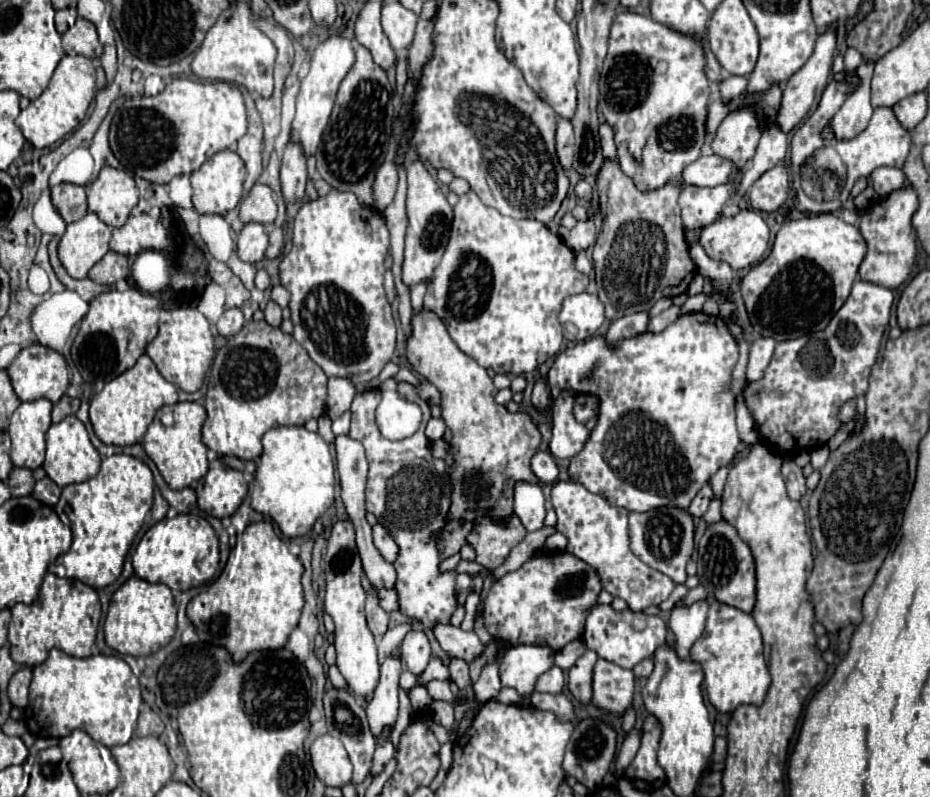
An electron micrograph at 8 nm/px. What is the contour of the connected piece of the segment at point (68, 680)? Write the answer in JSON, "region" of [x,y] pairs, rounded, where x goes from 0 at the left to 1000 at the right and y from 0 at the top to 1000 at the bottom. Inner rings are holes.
{"region":[[[57,813],[53,826],[35,838],[27,906],[31,918],[40,926],[68,926],[85,913],[102,931],[111,931],[115,939],[122,939],[137,934],[143,926],[152,883],[149,853],[130,823],[102,821],[78,826]]]}

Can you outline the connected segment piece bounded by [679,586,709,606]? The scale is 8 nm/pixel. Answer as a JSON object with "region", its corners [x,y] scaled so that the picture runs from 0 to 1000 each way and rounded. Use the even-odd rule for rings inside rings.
{"region":[[[749,735],[749,738],[745,738],[745,740],[741,740],[741,745],[739,745],[739,750],[737,753],[732,753],[730,758],[745,758],[745,755],[749,755],[749,753],[756,753],[756,750],[760,750],[762,748],[762,743],[758,740],[758,735]]]}

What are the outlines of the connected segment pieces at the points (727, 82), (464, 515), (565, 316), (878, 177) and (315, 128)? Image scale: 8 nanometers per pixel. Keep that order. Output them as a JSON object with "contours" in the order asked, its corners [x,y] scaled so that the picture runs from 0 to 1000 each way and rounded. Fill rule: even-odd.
{"contours":[[[[782,95],[775,103],[775,120],[777,125],[786,125],[803,113],[803,98],[801,95]]],[[[453,391],[444,396],[444,422],[438,427],[438,452],[442,462],[461,477],[474,494],[474,524],[478,527],[478,545],[476,552],[483,557],[478,580],[478,592],[483,595],[485,605],[485,635],[481,645],[478,660],[470,670],[470,690],[474,700],[483,700],[496,690],[496,685],[502,683],[502,673],[506,670],[509,660],[513,657],[513,650],[530,650],[530,652],[543,652],[547,645],[552,645],[552,611],[557,604],[580,606],[580,601],[571,590],[571,575],[582,560],[582,542],[573,524],[567,517],[547,517],[543,509],[532,504],[534,487],[530,477],[526,474],[524,464],[515,459],[506,447],[498,444],[491,432],[481,419],[478,407],[468,396],[466,391]]],[[[625,366],[610,371],[605,376],[601,404],[605,409],[605,422],[610,427],[625,429],[638,422],[651,404],[651,384],[642,374],[642,369]]],[[[943,211],[937,218],[939,238],[945,248],[954,248],[960,238],[969,238],[973,233],[973,218],[967,211]]],[[[356,45],[349,53],[345,53],[337,70],[334,70],[334,88],[332,93],[324,100],[324,113],[319,118],[319,141],[315,148],[315,158],[313,158],[313,176],[319,178],[326,186],[326,193],[332,198],[339,193],[341,181],[345,176],[345,168],[354,153],[356,138],[358,138],[358,128],[360,128],[360,118],[362,110],[367,105],[367,100],[371,98],[371,93],[375,90],[375,85],[382,78],[382,63],[377,58],[377,53],[369,45]]]]}

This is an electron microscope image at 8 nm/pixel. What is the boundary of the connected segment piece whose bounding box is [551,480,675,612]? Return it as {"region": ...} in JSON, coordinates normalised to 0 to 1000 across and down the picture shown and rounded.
{"region":[[[614,602],[595,607],[592,630],[599,642],[599,665],[612,675],[610,693],[627,700],[633,710],[638,710],[646,725],[648,738],[657,748],[674,753],[678,765],[689,768],[700,758],[711,758],[711,753],[715,753],[719,743],[724,743],[726,733],[715,720],[698,713],[681,698],[674,673],[676,642],[672,637],[657,635],[648,622],[638,620],[629,610]]]}

